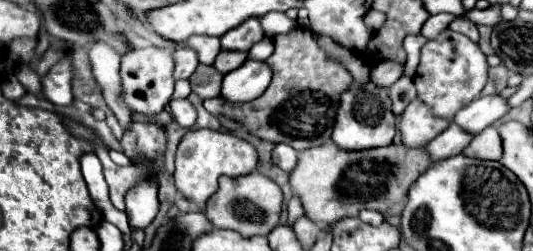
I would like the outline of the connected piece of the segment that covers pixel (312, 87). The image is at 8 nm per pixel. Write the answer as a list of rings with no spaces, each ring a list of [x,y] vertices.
[[[297,27],[291,33],[273,37],[273,43],[275,53],[267,59],[273,69],[273,81],[261,97],[247,103],[229,103],[219,95],[207,99],[205,109],[211,115],[237,119],[251,135],[271,143],[287,143],[295,149],[309,149],[331,141],[339,95],[353,83],[351,73],[341,63],[331,61],[325,55],[309,29]]]

